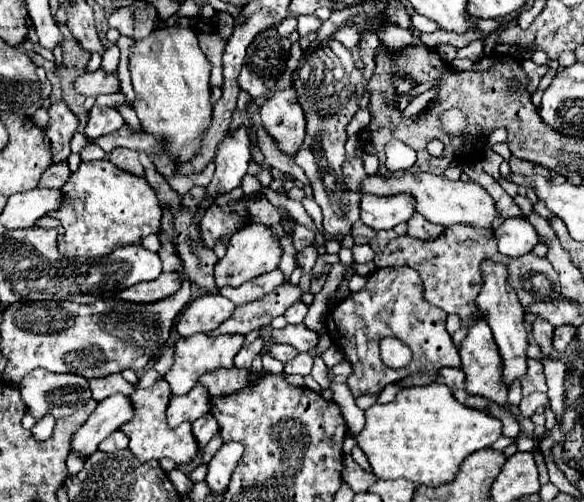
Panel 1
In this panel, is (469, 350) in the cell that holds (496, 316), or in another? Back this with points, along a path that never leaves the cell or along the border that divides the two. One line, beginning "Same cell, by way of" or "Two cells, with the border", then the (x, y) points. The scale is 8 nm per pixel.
Two cells, with the border (485, 319), (488, 322), (490, 329), (492, 330), (496, 345), (498, 345), (500, 357), (503, 357), (503, 384), (508, 388)

